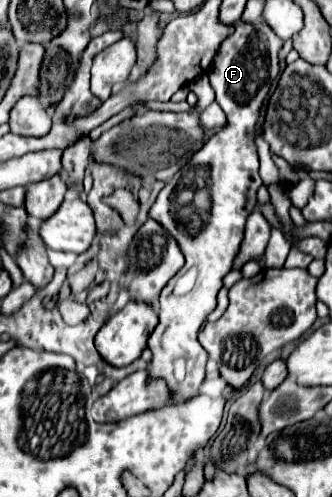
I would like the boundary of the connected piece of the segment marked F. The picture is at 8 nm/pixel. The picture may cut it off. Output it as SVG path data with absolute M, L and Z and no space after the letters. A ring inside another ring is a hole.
M240 21L234 25L234 31L222 41L212 61L212 69L208 71L210 85L216 91L216 103L226 113L228 125L214 133L192 155L192 161L188 161L188 165L184 165L184 169L166 183L150 209L150 217L160 221L166 233L176 237L176 243L186 259L186 265L160 293L160 323L148 339L148 347L152 351L150 375L166 379L178 401L198 395L198 387L204 381L208 353L198 343L196 335L206 321L206 315L216 307L216 293L222 287L222 277L232 267L232 259L236 257L244 235L244 223L254 211L256 191L262 185L254 139L260 109L270 91L278 85L282 73L278 59L280 49L282 39L276 37L264 21ZM190 267L198 267L194 287L188 293L174 293L176 283Z

